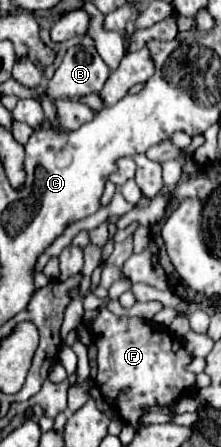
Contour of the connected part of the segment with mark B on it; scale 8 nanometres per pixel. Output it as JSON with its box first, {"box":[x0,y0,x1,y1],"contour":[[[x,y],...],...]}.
{"box":[44,45,108,99],"contour":[[[74,45],[66,51],[54,77],[46,83],[44,95],[48,99],[80,99],[100,93],[108,79],[108,65],[98,55],[96,47]]]}

